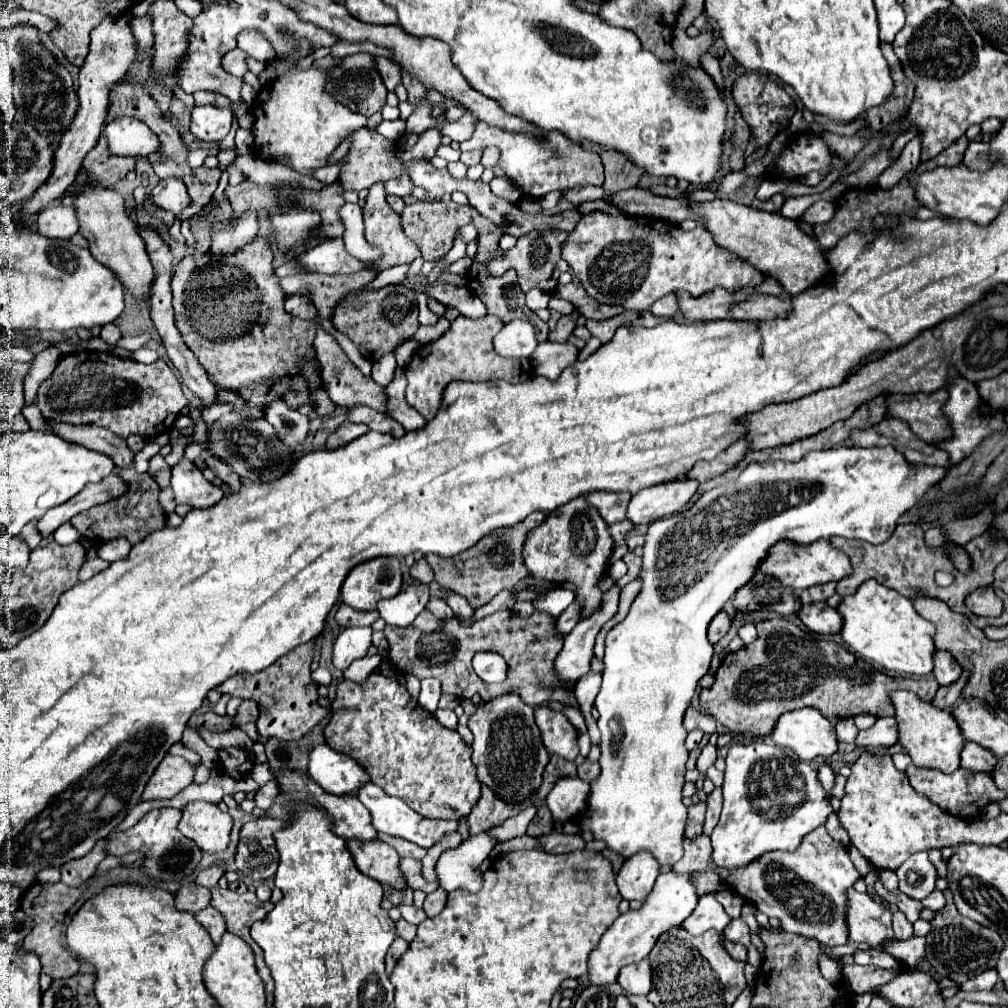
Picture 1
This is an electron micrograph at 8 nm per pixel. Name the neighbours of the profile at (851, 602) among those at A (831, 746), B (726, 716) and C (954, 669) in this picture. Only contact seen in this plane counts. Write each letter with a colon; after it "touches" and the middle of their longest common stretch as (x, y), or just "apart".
A: apart
B: touches (856, 655)
C: touches (932, 660)

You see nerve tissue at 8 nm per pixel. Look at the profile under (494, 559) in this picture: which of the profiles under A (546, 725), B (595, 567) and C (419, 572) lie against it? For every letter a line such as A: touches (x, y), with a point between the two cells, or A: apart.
A: apart
B: touches (523, 542)
C: touches (430, 567)

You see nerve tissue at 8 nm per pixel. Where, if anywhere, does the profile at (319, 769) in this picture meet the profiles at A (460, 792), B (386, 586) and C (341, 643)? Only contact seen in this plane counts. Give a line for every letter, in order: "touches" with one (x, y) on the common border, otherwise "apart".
A: touches (350, 757)
B: apart
C: apart

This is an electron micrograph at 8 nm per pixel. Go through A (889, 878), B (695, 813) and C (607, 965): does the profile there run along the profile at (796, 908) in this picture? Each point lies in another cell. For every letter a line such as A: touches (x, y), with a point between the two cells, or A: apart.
A: apart
B: touches (693, 837)
C: touches (678, 873)

